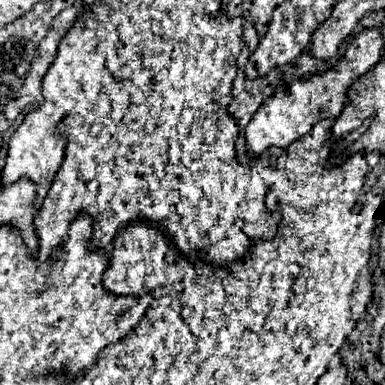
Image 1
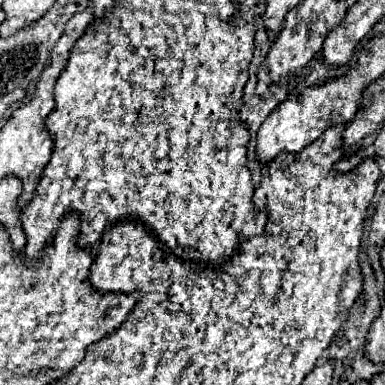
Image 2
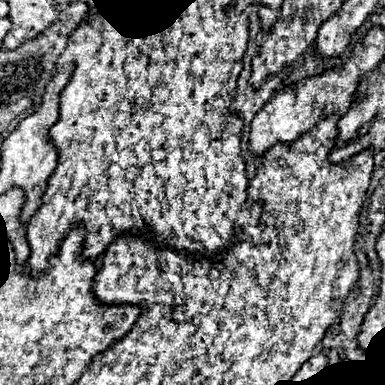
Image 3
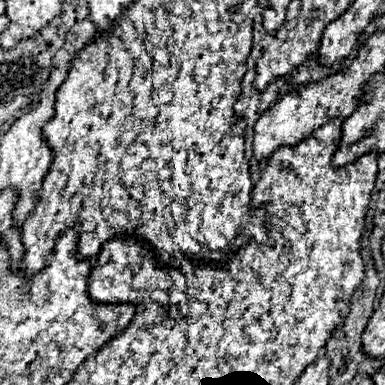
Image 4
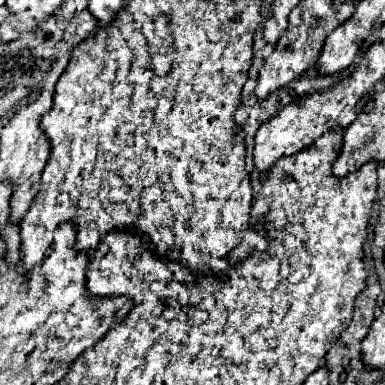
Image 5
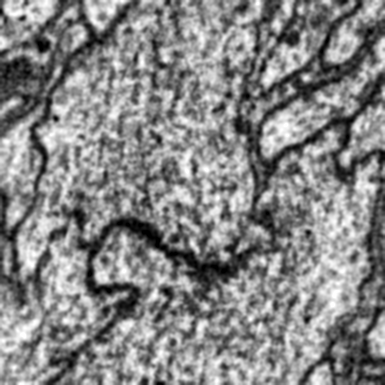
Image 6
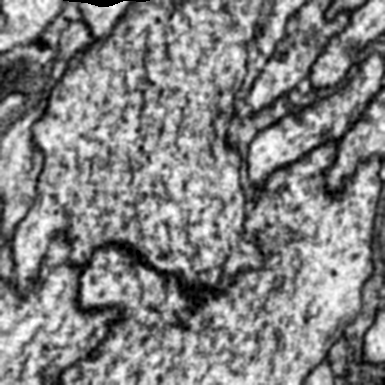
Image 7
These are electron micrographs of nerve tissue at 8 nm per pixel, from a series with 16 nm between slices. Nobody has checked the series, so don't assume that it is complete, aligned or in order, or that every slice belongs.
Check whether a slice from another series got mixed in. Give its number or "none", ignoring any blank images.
none

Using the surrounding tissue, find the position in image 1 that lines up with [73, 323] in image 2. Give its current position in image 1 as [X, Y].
[85, 327]

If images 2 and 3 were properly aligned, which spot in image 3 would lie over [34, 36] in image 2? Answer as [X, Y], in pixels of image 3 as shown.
[39, 46]

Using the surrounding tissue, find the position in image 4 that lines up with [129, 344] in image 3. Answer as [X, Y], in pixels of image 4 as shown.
[125, 343]

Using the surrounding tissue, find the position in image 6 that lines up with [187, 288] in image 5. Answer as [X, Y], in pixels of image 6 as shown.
[192, 278]

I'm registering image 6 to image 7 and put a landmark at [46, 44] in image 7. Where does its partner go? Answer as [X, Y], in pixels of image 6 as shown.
[46, 45]

